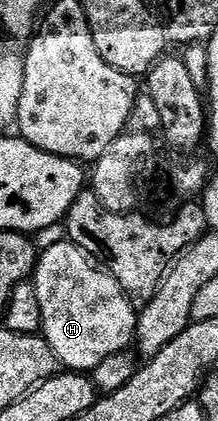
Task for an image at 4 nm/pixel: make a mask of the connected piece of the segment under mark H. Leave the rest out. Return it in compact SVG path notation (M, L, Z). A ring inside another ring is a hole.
M62 238L46 253L37 257L37 265L32 273L32 283L36 290L36 298L40 298L40 314L42 315L41 335L48 346L58 355L59 365L79 374L89 373L104 358L117 352L125 352L135 343L135 332L139 313L129 296L112 278L109 272L95 265L84 250L80 250L69 239Z

